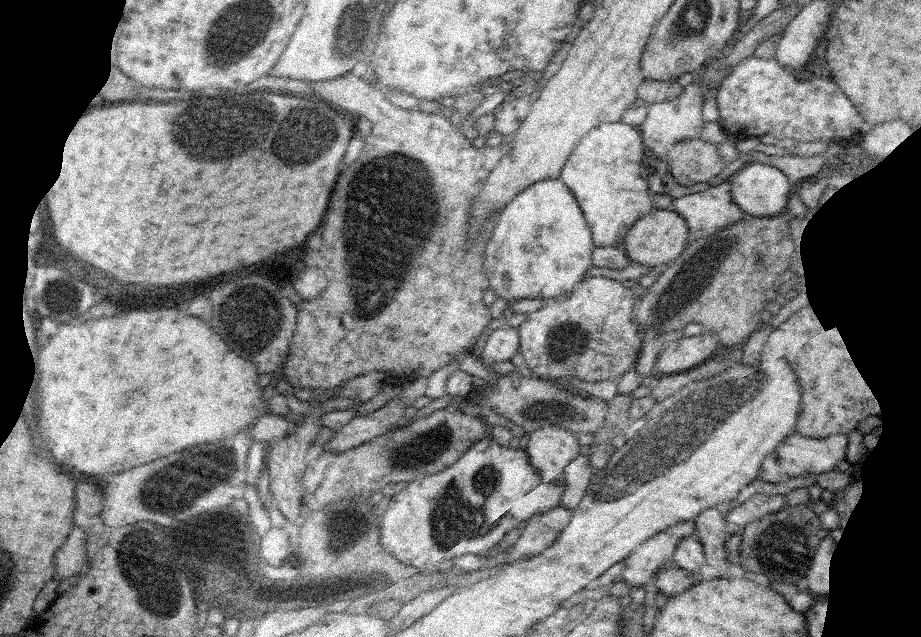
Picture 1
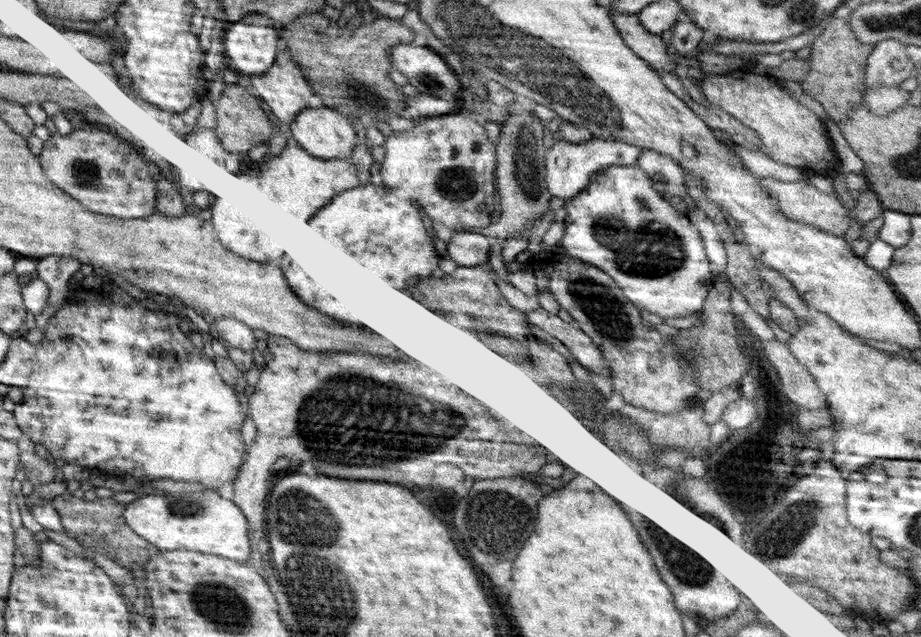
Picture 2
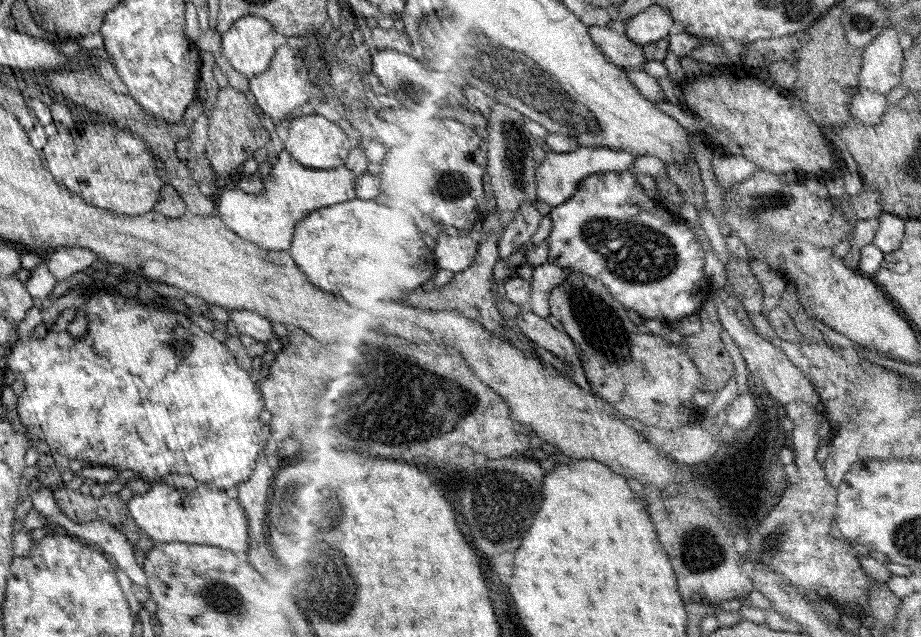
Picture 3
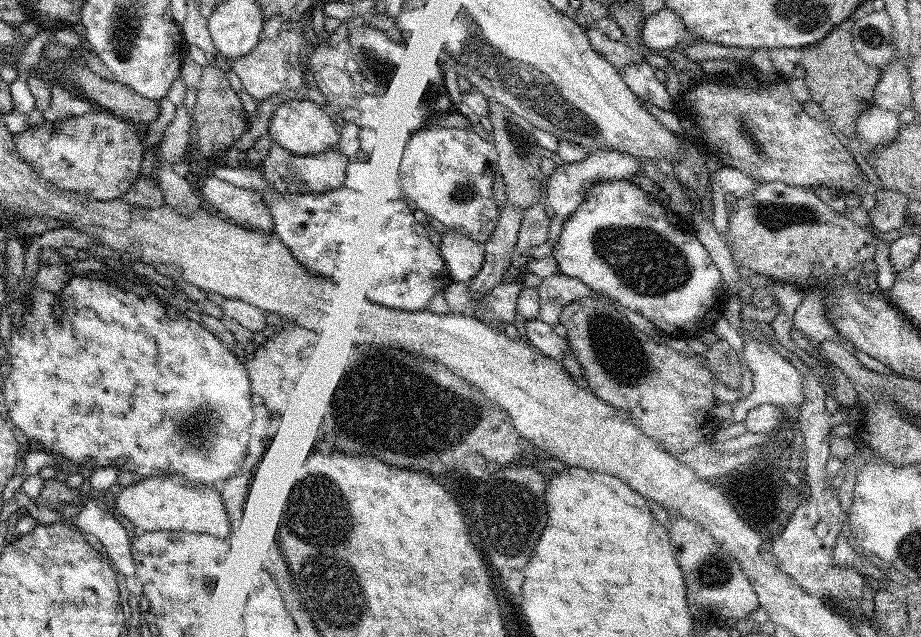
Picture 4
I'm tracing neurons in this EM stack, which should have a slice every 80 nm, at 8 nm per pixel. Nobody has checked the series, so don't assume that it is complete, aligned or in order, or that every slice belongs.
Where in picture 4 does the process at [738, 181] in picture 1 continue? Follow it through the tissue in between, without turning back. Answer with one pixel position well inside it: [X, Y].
[236, 27]

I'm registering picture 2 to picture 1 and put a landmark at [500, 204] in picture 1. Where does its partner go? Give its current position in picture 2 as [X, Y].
[317, 321]

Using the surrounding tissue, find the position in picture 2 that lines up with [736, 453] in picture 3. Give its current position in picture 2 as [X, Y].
[743, 447]

